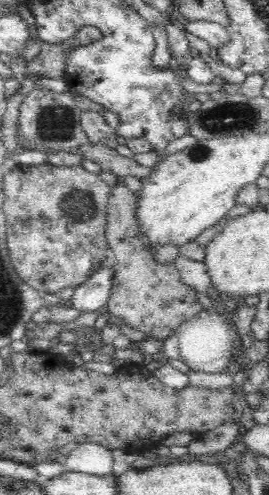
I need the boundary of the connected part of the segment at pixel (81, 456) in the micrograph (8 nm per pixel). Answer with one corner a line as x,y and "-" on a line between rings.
82,441
72,450
64,463
65,472
77,472
99,477
113,476
115,461
112,450
96,442

